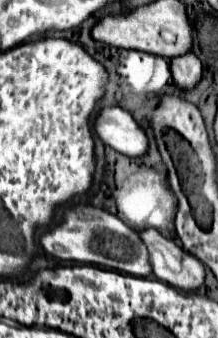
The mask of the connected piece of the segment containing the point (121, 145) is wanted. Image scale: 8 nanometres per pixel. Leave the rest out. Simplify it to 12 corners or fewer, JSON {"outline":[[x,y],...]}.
{"outline":[[105,107],[97,135],[127,157],[143,157],[149,139],[121,107]]}

